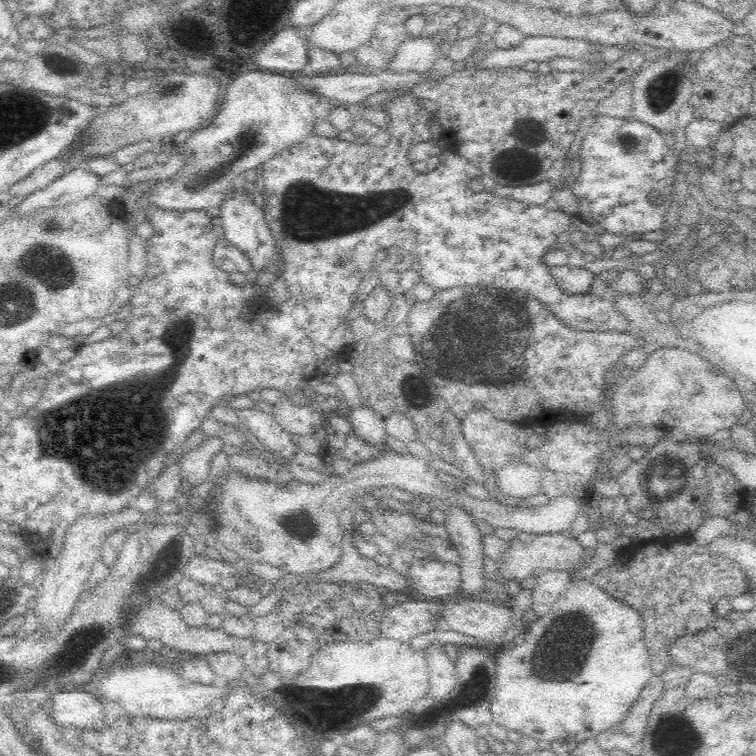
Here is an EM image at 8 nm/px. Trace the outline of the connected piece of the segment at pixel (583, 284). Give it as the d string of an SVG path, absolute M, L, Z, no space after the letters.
M551 263L550 275L554 277L555 282L565 294L585 294L590 291L594 281L595 266L579 270L570 265Z

